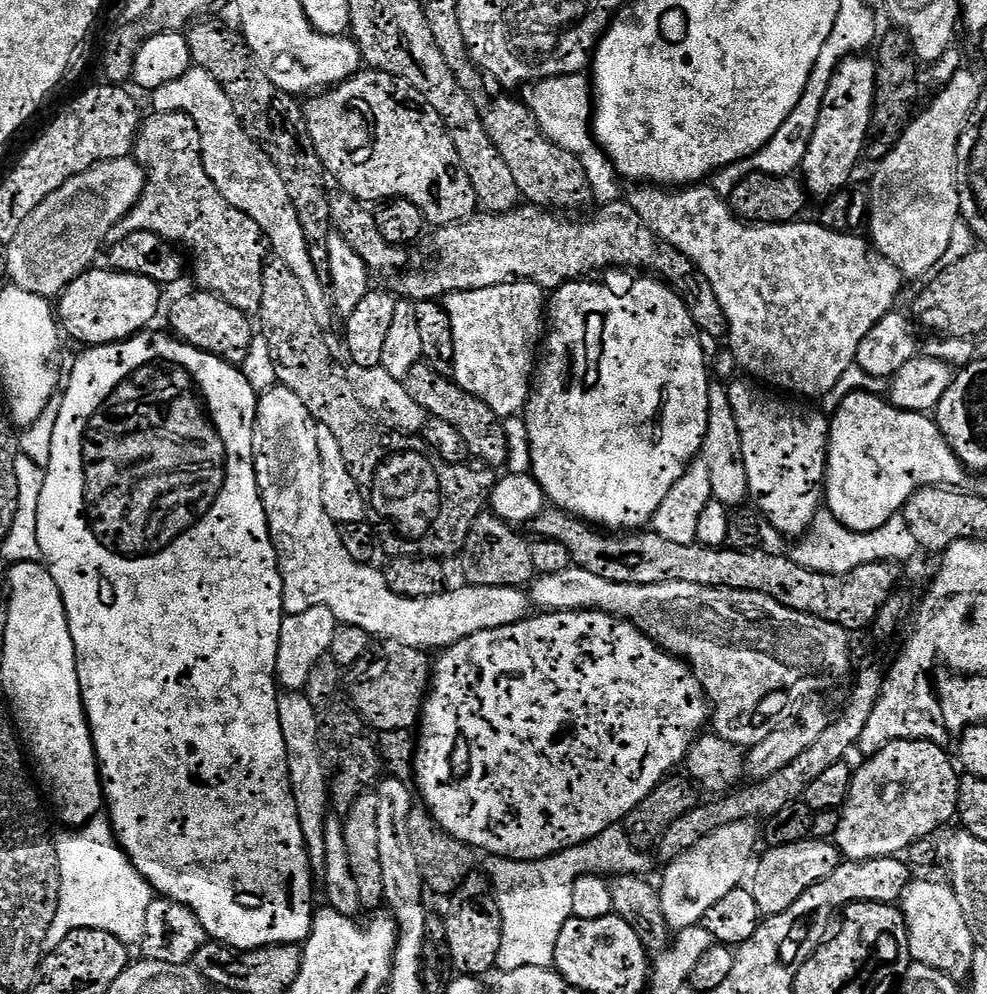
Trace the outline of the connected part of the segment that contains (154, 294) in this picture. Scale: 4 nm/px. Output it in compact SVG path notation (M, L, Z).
M89 270L74 278L64 295L59 297L58 320L63 331L81 340L84 346L116 344L145 331L160 308L161 285L145 276L131 276L115 270L96 271Z

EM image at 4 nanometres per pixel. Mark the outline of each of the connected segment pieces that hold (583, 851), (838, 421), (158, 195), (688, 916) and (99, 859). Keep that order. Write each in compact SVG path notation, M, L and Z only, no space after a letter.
M613 826L602 830L594 838L582 841L578 846L566 848L540 860L505 860L492 858L487 862L487 875L496 893L496 905L500 911L502 942L498 950L496 968L500 972L522 970L526 966L552 968L556 963L556 943L564 923L573 915L571 891L580 876L597 874L643 873L647 855L630 844L623 827Z
M852 392L839 401L836 413L831 413L828 429L828 463L823 495L826 507L834 518L852 532L872 532L884 527L903 513L906 502L918 490L940 485L963 489L970 477L969 469L960 463L955 450L946 442L931 415L922 412L903 412L883 396Z
M153 111L150 116L149 120L147 117L141 123L140 130L136 133L134 149L134 159L144 169L144 192L140 196L140 201L117 222L114 230L110 230L108 244L122 242L122 238L135 232L153 232L164 240L171 240L187 253L190 257L191 271L192 268L196 271L196 280L200 283L197 285L203 291L216 293L220 289L218 274L224 274L224 264L230 264L238 270L246 266L248 272L254 272L256 274L254 278L258 278L258 282L254 282L256 286L250 286L250 290L263 290L266 273L264 259L270 256L269 240L252 218L247 217L242 210L235 209L223 198L215 188L214 182L209 183L208 180L204 180L206 170L200 172L200 167L203 166L202 154L196 156L196 136L200 133L198 126L192 128L195 122L184 112Z
M751 821L719 827L665 867L667 869L658 891L664 923L671 931L677 932L694 924L699 925L711 906L745 881L757 851L756 842L758 844L760 840L760 832L756 827Z
M101 814L55 841L56 866L60 869L60 901L48 931L48 944L55 946L74 930L89 928L114 934L123 944L139 945L146 930L146 910L154 899L152 887L132 865L120 847L111 819Z

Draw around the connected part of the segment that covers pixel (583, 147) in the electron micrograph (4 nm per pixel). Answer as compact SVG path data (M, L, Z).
M573 71L571 76L551 76L550 78L546 78L545 80L538 80L535 84L531 85L531 87L529 87L527 91L525 91L528 93L523 93L522 99L524 103L532 109L532 117L535 118L536 124L538 125L538 127L540 127L542 134L546 139L548 139L550 142L554 142L554 146L562 146L562 150L570 150L570 154L584 158L587 157L587 152L590 151L591 148L594 148L594 89L592 87L591 79L589 79L587 75L583 76L583 74L580 72L583 71Z

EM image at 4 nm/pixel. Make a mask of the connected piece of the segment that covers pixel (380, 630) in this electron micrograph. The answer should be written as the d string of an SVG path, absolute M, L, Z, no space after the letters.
M277 386L259 393L254 434L256 481L268 515L268 529L272 532L272 541L276 543L276 557L280 560L280 573L284 583L284 610L287 615L302 614L311 607L326 606L334 612L339 623L361 627L372 638L402 642L406 646L425 650L443 650L470 634L510 626L519 620L528 619L529 593L519 588L495 588L474 584L456 588L453 592L445 590L437 596L410 598L394 594L379 567L354 562L354 558L346 554L339 527L336 521L330 518L326 502L322 500L322 454L318 450L317 427L315 417L292 390Z

